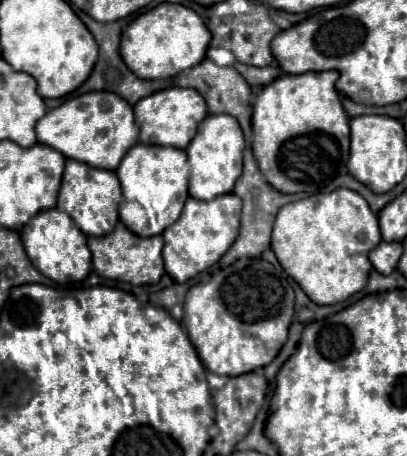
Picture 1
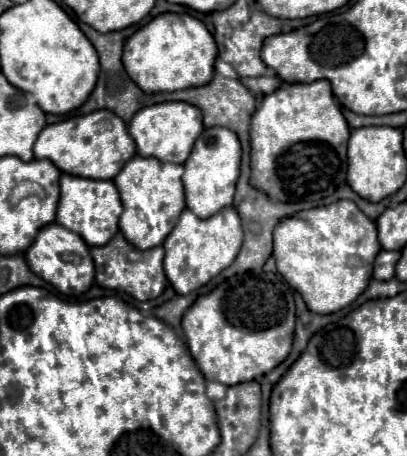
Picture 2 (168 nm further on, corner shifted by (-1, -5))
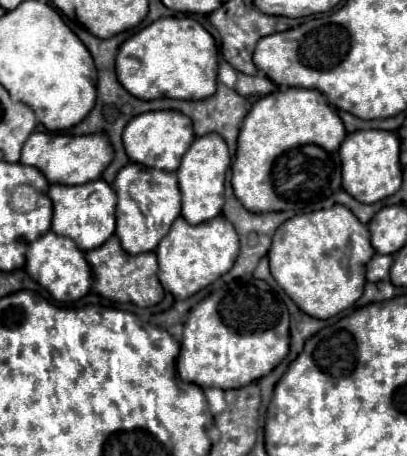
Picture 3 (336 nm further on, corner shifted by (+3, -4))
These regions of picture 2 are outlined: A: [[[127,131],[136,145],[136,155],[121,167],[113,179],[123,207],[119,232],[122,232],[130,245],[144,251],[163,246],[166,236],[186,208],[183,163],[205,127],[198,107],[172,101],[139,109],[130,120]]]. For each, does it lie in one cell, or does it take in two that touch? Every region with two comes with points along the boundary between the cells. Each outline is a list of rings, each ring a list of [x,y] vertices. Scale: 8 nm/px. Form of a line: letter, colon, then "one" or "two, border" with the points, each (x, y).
A: two, border (136, 154), (153, 156), (164, 162), (182, 164)

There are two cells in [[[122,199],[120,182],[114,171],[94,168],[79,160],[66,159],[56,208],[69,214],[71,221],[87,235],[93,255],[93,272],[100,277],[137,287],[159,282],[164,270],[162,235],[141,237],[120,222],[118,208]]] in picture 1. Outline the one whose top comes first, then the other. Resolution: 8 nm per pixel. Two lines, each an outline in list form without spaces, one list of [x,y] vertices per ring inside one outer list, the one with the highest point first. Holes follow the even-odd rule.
[[[66,159],[56,208],[69,214],[71,221],[87,237],[111,233],[120,222],[118,208],[121,199],[122,189],[114,171],[94,168],[79,160]]]
[[[123,222],[116,224],[110,234],[88,236],[87,246],[93,255],[93,272],[100,277],[129,283],[137,287],[159,282],[164,270],[162,235],[141,237],[127,229]]]

